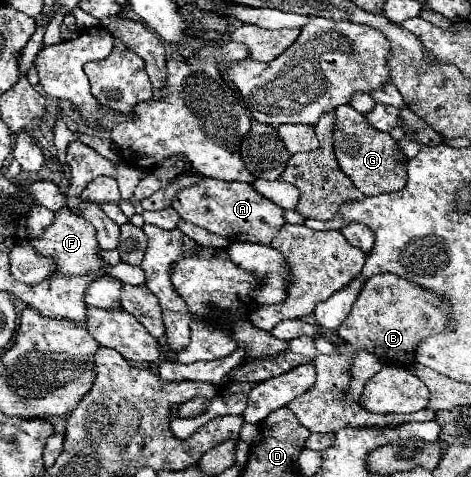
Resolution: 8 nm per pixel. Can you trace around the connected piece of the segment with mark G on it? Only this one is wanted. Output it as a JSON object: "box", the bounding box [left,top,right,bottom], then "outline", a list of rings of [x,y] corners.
{"box":[334,104,406,196],"outline":[[[350,104],[336,108],[336,128],[334,128],[334,152],[336,160],[354,186],[366,196],[396,192],[406,184],[406,156],[388,132],[372,128],[364,114],[350,108]]]}

